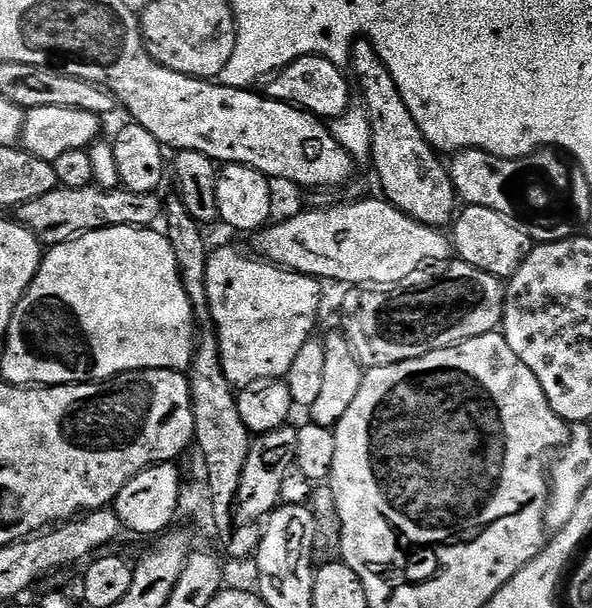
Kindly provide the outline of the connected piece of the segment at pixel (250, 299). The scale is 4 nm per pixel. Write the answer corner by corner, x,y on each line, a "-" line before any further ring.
234,246
215,249
208,260
206,277
224,372
236,388
285,379
304,344
311,341
310,333
322,306
323,283
319,279
249,257
245,258

